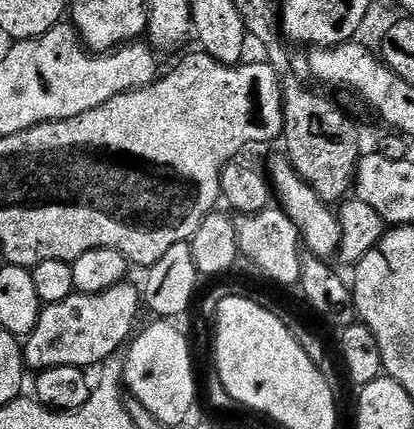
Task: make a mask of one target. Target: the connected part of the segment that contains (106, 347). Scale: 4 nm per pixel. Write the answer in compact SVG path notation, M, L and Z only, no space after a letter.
M121 283L101 293L73 292L61 302L45 304L34 331L22 345L25 366L32 371L50 367L87 370L88 365L99 366L108 355L119 350L137 328L136 316L140 309L142 313L142 293L137 286L135 289L128 284Z

